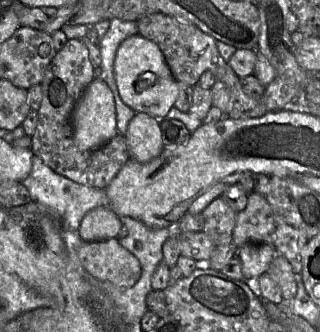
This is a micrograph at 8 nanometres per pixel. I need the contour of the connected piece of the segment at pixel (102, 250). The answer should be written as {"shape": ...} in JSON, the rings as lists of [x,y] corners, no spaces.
{"shape":[[[116,238],[83,241],[78,258],[84,270],[99,281],[107,281],[120,289],[132,287],[139,279],[138,259],[122,247]]]}

